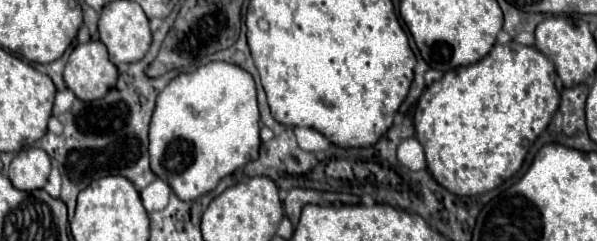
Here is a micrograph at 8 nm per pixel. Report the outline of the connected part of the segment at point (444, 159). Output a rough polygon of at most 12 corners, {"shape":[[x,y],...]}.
{"shape":[[496,43],[414,113],[428,171],[456,195],[522,167],[558,103],[536,47]]}

